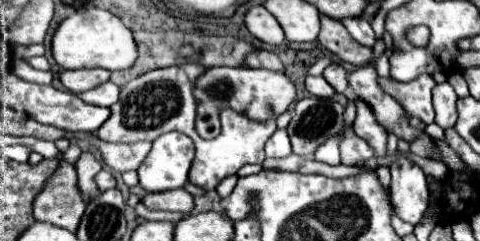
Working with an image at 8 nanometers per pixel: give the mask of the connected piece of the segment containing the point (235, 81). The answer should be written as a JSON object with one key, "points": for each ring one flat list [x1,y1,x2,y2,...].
{"points":[[211,67,199,77,195,97,199,99,195,129,203,139,215,139,221,132,220,112,223,107,233,107,235,111,247,113,255,121,275,119,295,101,295,85,281,71,249,69,249,67]]}

